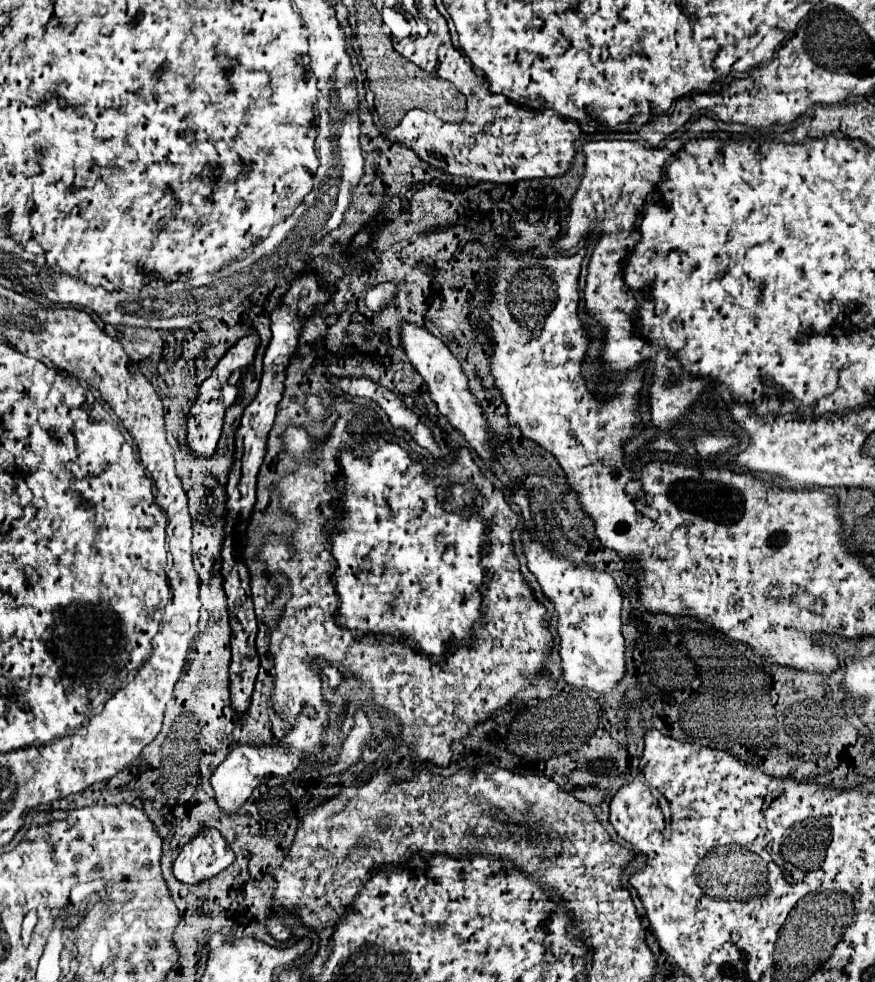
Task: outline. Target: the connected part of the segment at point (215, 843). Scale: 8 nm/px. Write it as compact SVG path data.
M204 827L188 845L184 845L184 851L180 851L174 861L174 877L184 883L198 883L218 875L232 865L234 859L236 855L228 847L224 835L218 829Z

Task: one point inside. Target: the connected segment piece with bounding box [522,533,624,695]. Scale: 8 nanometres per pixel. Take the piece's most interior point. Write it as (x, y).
(588, 602)

